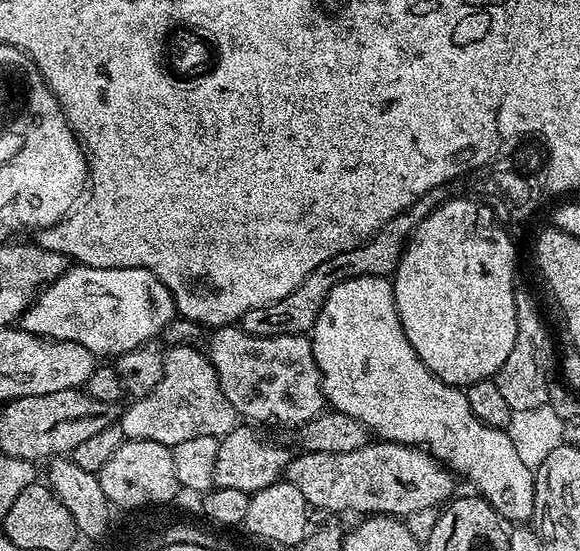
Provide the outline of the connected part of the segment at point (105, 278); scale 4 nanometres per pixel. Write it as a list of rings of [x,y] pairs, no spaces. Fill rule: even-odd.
[[[74,264],[37,294],[36,301],[19,318],[19,325],[29,333],[47,337],[51,341],[74,341],[87,347],[94,355],[120,355],[148,346],[152,337],[160,338],[174,317],[171,291],[167,291],[167,287],[150,269],[92,269]]]

